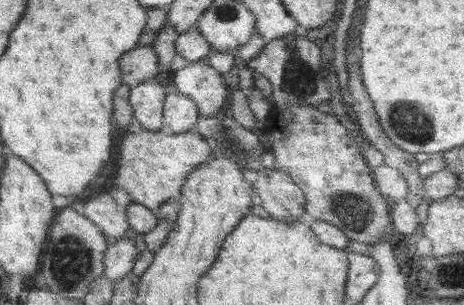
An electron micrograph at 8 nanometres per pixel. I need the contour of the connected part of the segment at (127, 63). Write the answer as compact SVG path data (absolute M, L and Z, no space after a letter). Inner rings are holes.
M152 46L137 47L126 53L121 61L124 84L133 88L154 80L161 73L161 59Z

